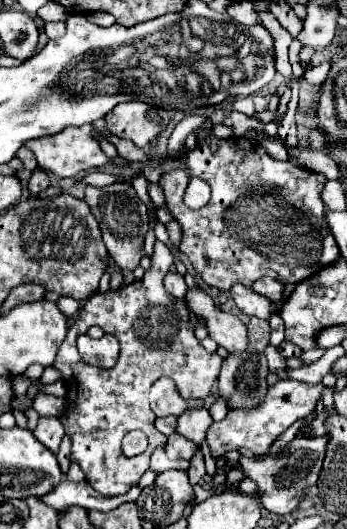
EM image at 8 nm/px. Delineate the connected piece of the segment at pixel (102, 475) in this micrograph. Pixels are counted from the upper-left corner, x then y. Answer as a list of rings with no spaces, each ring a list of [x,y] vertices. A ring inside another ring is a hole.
[[[155,241],[151,267],[145,271],[145,277],[119,291],[91,295],[75,325],[69,329],[59,349],[57,363],[53,363],[53,367],[61,371],[61,379],[67,387],[67,411],[59,419],[73,443],[71,461],[79,463],[93,489],[106,497],[123,495],[137,485],[141,475],[149,469],[153,451],[167,443],[167,437],[155,429],[155,415],[149,409],[147,393],[151,383],[165,375],[175,379],[183,399],[203,399],[209,395],[223,361],[217,353],[207,353],[199,345],[189,323],[187,305],[165,291],[163,277],[171,265],[173,253],[165,243]],[[93,325],[119,339],[119,359],[111,369],[87,367],[75,349],[75,339]],[[131,429],[141,429],[149,437],[149,447],[143,455],[125,457],[119,449],[121,437]]]

